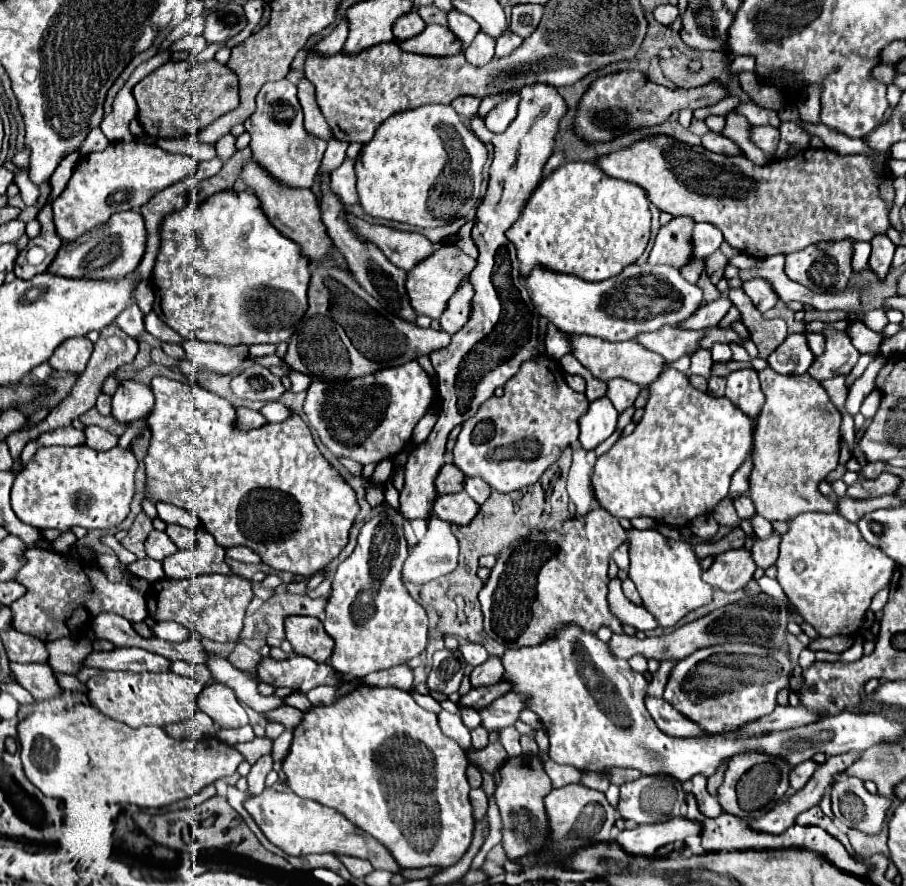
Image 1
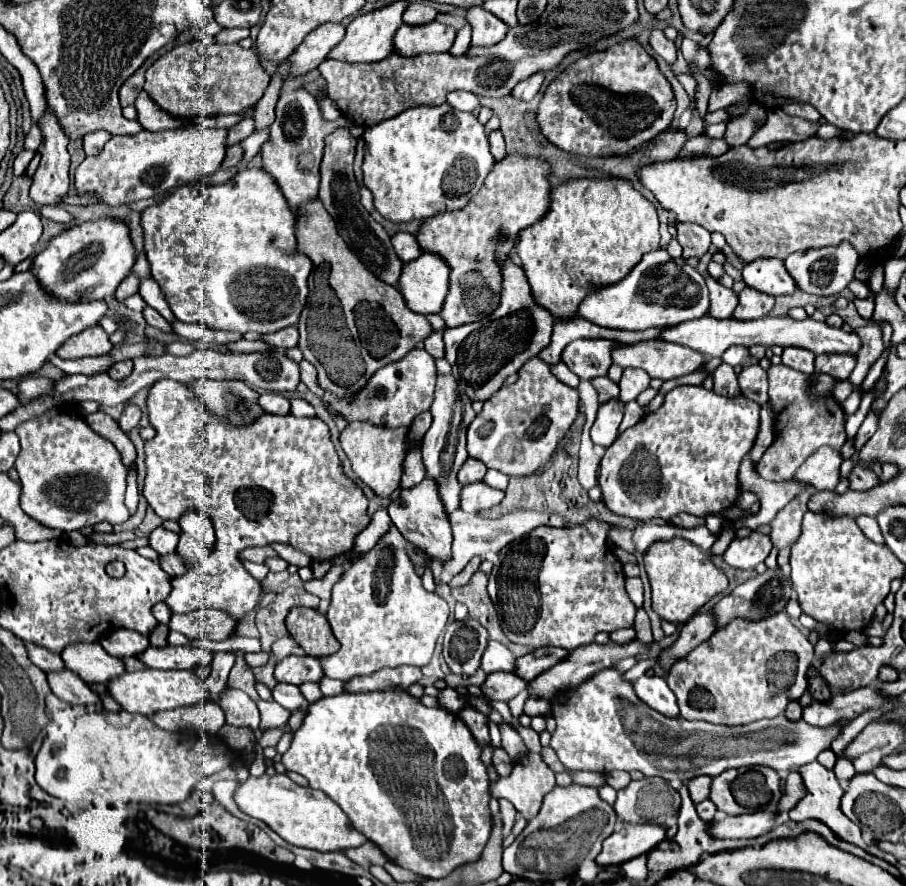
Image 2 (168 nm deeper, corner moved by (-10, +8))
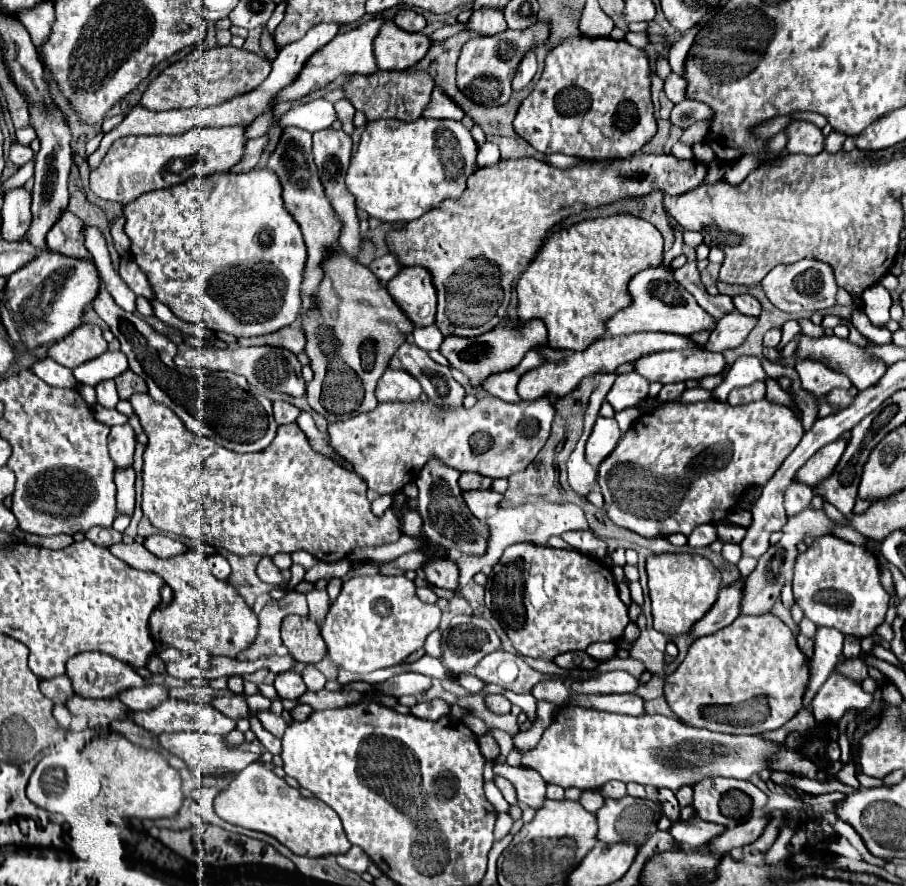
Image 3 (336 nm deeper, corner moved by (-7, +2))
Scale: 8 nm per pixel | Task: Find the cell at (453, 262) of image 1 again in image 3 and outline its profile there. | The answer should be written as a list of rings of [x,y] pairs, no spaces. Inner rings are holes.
[[[423,267],[401,269],[393,277],[393,281],[387,283],[387,291],[415,327],[435,323],[437,297],[427,269]]]

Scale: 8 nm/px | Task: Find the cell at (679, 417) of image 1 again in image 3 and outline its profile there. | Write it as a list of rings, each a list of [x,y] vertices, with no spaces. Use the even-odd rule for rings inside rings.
[[[715,399],[689,405],[667,403],[653,413],[641,415],[621,437],[617,449],[599,465],[597,481],[605,497],[605,511],[613,523],[641,537],[667,537],[671,533],[689,535],[697,525],[721,523],[747,489],[765,485],[775,475],[783,457],[799,445],[799,437],[803,437],[803,427],[795,413],[767,399],[735,407]]]

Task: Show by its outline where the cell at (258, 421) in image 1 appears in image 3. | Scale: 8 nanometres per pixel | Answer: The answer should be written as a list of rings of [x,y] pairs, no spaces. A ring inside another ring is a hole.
[[[275,401],[273,403],[273,411],[275,411],[275,421],[279,425],[287,425],[287,423],[295,423],[297,417],[299,417],[299,409],[293,407],[291,403],[285,403],[285,401]]]

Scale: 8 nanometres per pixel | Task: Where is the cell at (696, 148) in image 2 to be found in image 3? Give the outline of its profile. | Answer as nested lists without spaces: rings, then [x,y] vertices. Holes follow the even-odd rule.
[[[643,151],[633,153],[627,159],[603,159],[603,161],[579,161],[569,169],[555,169],[543,161],[523,157],[505,159],[489,167],[477,169],[467,177],[467,187],[459,199],[447,199],[423,217],[407,223],[401,229],[389,231],[385,243],[389,253],[393,253],[401,267],[427,267],[431,273],[439,305],[437,321],[439,331],[459,337],[479,337],[495,329],[503,319],[511,301],[511,283],[517,275],[525,271],[533,253],[543,243],[543,237],[557,223],[567,219],[567,215],[577,215],[583,207],[603,207],[627,197],[645,197],[659,189],[663,195],[683,195],[701,185],[707,175],[707,165],[695,163],[693,159],[681,161],[673,155],[647,155]]]

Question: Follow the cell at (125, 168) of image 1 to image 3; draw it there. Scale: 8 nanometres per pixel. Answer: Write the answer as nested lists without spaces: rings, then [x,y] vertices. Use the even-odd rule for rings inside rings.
[[[197,125],[179,135],[127,135],[117,139],[107,149],[99,169],[91,171],[91,189],[101,199],[125,205],[135,201],[143,193],[171,187],[195,175],[213,175],[229,171],[241,161],[245,141],[245,125]]]

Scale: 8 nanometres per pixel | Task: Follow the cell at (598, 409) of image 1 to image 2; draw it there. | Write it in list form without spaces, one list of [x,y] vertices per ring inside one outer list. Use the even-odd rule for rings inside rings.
[[[610,399],[600,405],[598,417],[592,425],[592,441],[608,447],[618,437],[618,427],[624,417],[624,403],[620,399]]]

